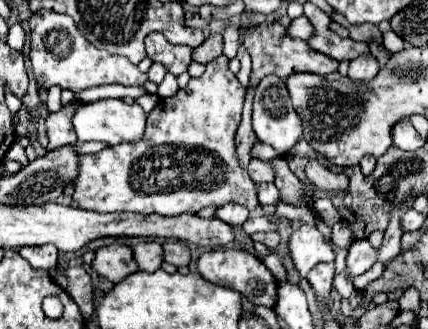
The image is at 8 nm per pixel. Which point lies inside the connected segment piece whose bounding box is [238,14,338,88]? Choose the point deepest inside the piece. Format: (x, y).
(272, 51)

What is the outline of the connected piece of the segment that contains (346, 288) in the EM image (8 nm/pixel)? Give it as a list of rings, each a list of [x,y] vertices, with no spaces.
[[[344,269],[337,275],[337,279],[333,280],[333,287],[338,291],[343,299],[349,299],[350,294],[354,292],[354,284],[348,279],[348,271]]]

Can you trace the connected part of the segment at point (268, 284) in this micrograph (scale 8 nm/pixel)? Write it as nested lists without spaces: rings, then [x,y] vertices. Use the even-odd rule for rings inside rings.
[[[210,250],[200,256],[196,266],[198,266],[198,272],[208,282],[236,290],[242,296],[246,296],[252,304],[262,304],[262,306],[274,308],[276,296],[278,296],[278,280],[262,264],[262,260],[258,260],[254,254],[250,254],[246,250]]]

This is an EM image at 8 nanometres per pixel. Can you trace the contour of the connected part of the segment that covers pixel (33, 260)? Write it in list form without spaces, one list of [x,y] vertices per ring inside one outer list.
[[[52,244],[44,246],[26,246],[18,250],[24,260],[30,262],[32,268],[42,268],[42,270],[52,270],[58,264],[58,250]]]

